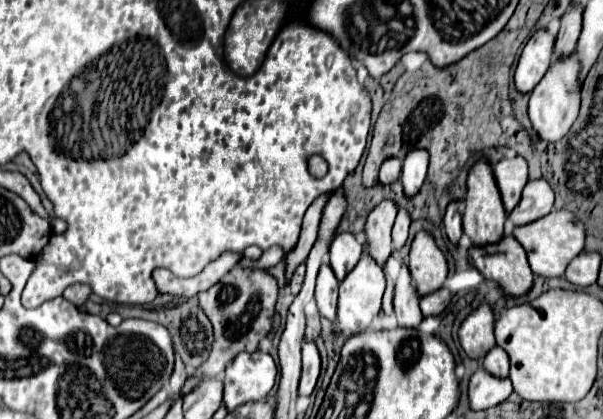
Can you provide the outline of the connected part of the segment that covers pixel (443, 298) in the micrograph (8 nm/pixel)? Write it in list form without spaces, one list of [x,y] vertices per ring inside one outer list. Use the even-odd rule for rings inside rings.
[[[441,287],[439,291],[433,291],[433,293],[425,295],[425,297],[421,297],[419,307],[421,307],[423,317],[429,317],[429,315],[443,313],[443,309],[449,305],[449,301],[451,301],[451,291]]]

